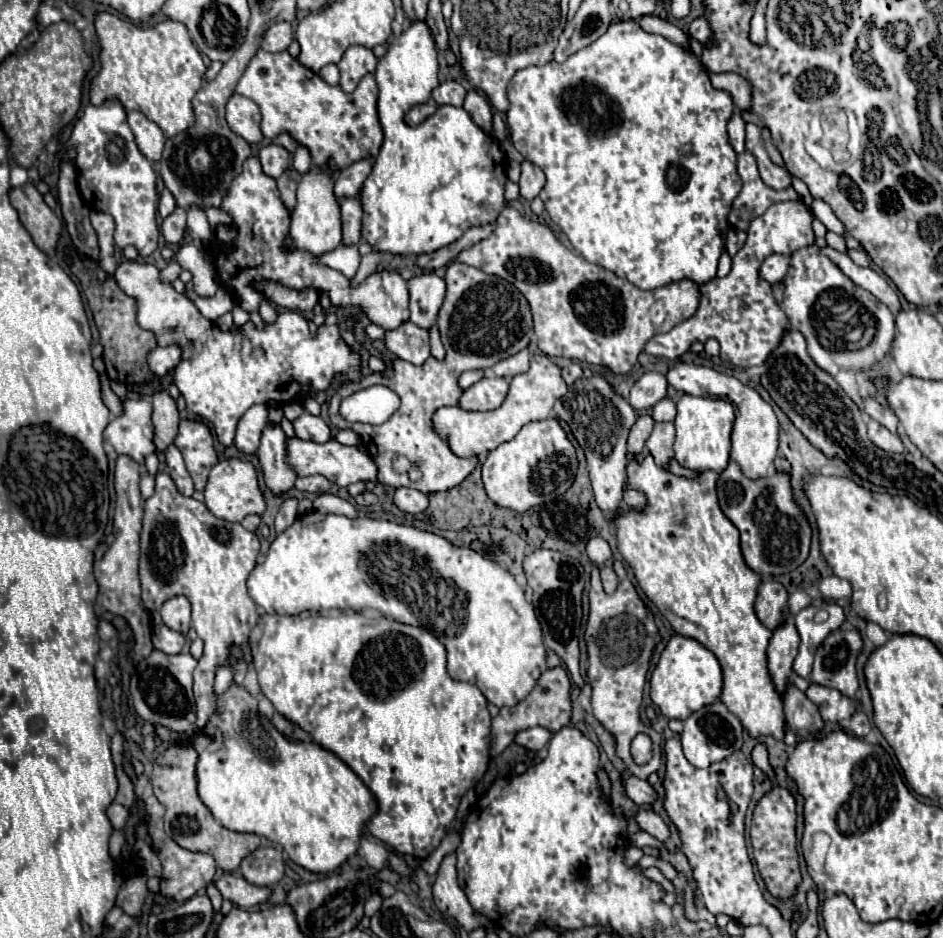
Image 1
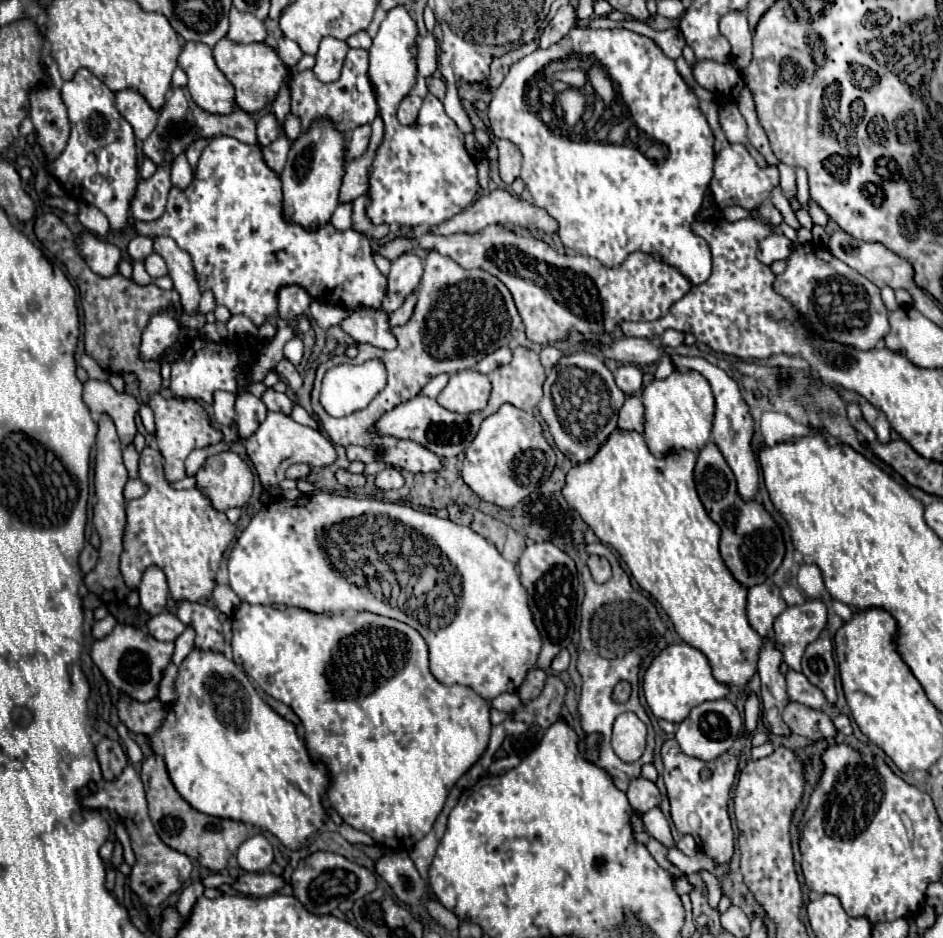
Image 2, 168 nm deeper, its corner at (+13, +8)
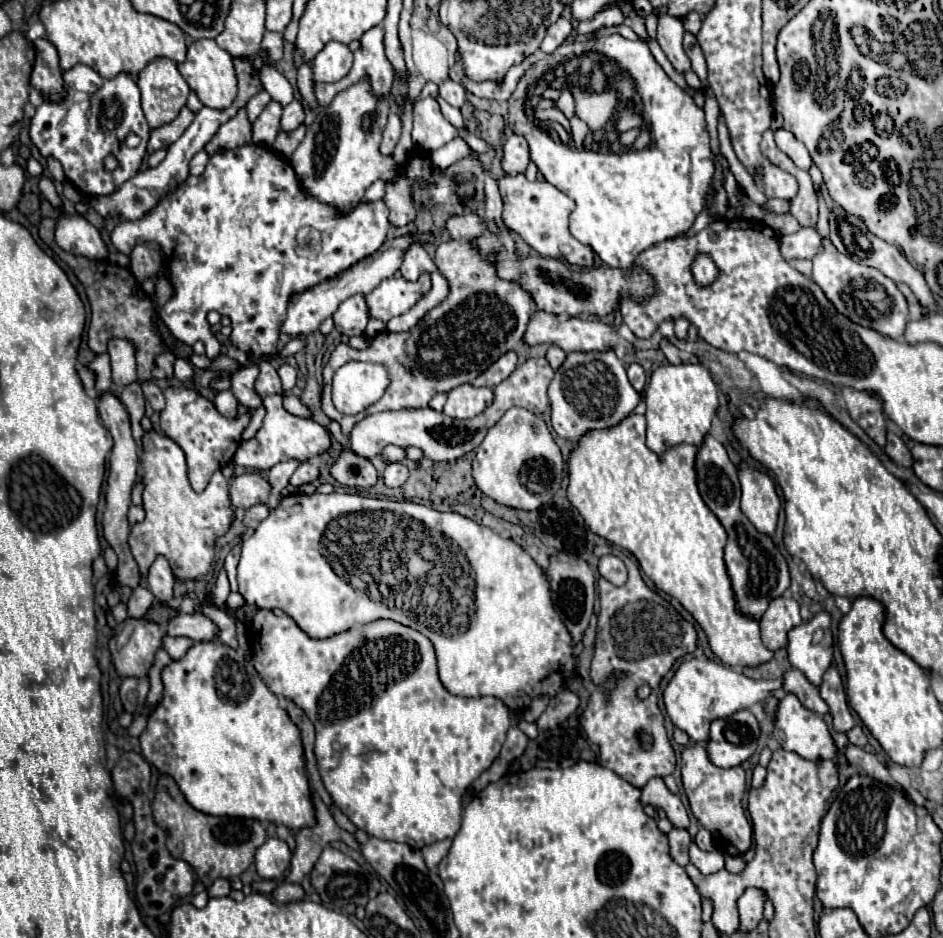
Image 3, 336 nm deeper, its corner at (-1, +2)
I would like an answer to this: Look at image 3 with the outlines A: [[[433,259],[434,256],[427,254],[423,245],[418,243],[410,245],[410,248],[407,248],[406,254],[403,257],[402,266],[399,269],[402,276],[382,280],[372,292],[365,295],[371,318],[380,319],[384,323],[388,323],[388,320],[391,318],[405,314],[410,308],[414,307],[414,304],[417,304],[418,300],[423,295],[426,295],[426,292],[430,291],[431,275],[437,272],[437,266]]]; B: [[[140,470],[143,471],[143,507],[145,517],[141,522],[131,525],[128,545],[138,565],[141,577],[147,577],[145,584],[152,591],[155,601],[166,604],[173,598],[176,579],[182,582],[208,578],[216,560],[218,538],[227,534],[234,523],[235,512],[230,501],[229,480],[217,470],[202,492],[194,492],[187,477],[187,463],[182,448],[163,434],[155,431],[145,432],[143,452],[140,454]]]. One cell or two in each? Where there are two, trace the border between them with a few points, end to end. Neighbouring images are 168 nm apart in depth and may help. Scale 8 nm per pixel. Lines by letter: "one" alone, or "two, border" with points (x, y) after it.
A: two, border (430, 275), (424, 272), (416, 280), (408, 280), (403, 276), (401, 277)
B: two, border (147, 576), (146, 573), (149, 570), (149, 566), (161, 555), (169, 564), (175, 579)

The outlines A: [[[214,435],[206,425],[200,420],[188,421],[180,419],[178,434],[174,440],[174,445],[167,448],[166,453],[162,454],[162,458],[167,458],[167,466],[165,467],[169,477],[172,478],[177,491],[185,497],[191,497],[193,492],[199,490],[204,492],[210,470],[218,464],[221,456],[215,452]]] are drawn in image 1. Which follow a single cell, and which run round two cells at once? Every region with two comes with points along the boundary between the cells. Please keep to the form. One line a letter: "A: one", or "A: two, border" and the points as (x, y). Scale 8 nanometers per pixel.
A: two, border (174, 444), (180, 451), (183, 463), (196, 490)

